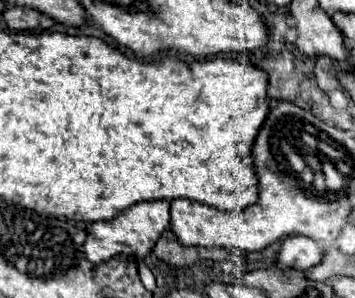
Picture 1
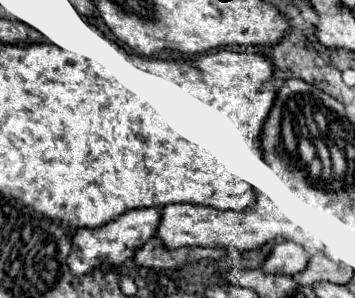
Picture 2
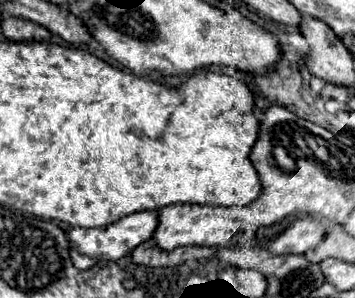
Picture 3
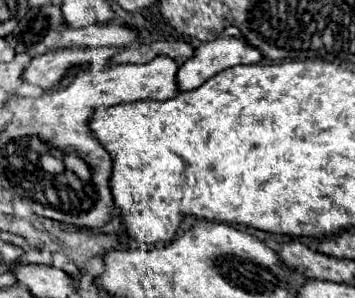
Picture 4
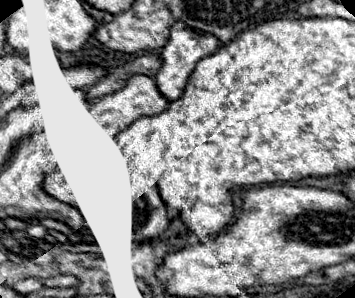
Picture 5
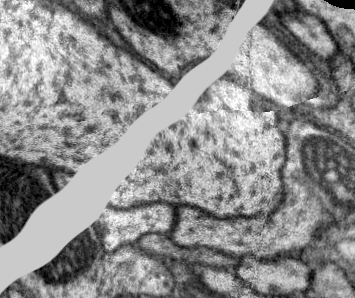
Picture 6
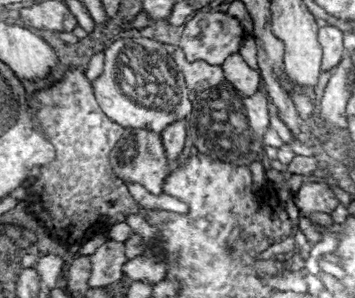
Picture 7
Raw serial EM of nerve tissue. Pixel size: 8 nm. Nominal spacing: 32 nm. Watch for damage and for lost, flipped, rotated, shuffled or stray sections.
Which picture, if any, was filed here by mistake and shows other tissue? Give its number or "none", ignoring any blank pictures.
7

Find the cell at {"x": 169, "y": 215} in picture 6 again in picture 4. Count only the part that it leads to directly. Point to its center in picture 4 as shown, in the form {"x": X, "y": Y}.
{"x": 229, "y": 50}

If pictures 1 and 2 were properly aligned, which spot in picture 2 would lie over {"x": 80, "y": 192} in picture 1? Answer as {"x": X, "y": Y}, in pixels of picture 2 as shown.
{"x": 78, "y": 193}

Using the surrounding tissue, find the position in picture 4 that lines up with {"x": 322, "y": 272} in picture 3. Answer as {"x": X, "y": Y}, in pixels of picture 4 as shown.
{"x": 6, "y": 46}

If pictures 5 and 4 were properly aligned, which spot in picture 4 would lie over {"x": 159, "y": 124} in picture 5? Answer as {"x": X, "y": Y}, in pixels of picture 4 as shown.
{"x": 163, "y": 110}

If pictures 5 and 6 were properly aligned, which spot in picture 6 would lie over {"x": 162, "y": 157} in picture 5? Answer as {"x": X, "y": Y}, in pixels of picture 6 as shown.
{"x": 231, "y": 171}

